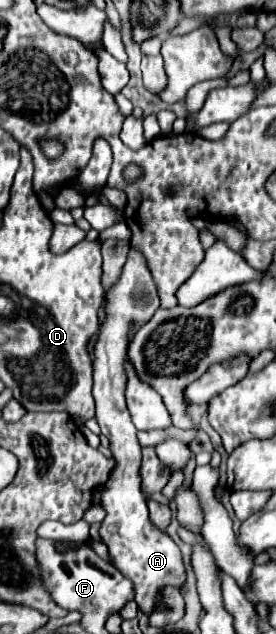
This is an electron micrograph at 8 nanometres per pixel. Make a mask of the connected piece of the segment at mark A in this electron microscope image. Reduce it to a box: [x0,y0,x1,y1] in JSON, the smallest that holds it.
[94,249,186,615]

